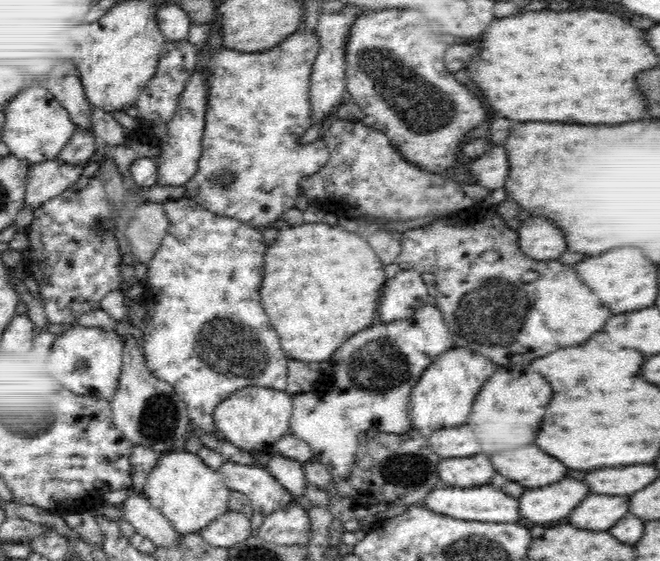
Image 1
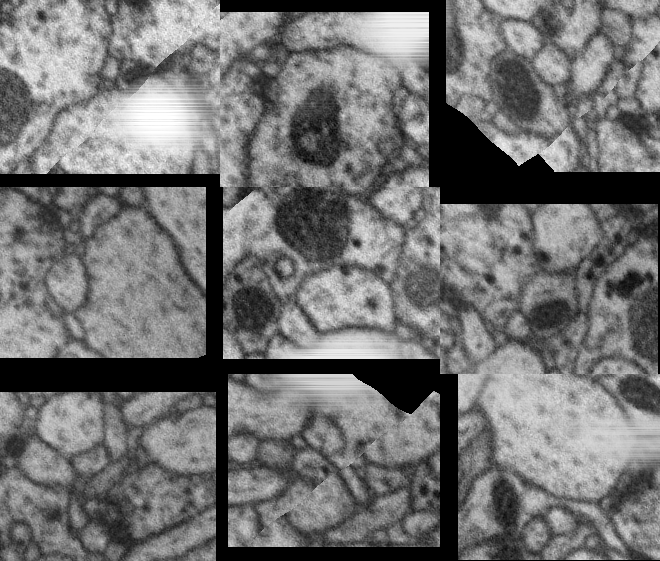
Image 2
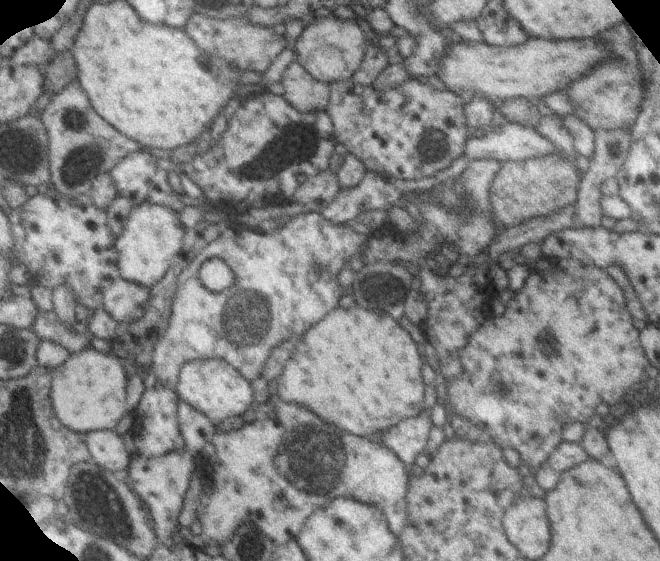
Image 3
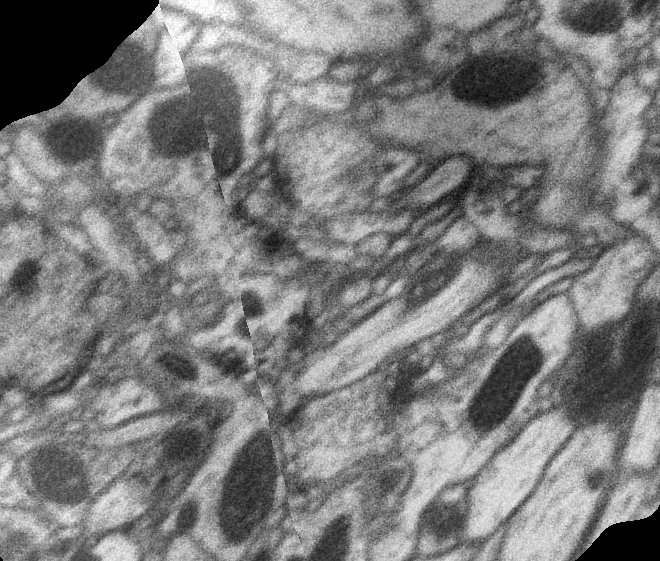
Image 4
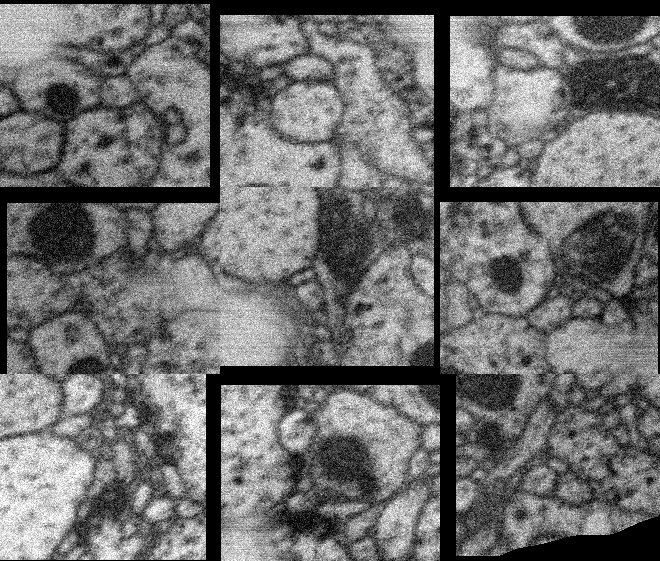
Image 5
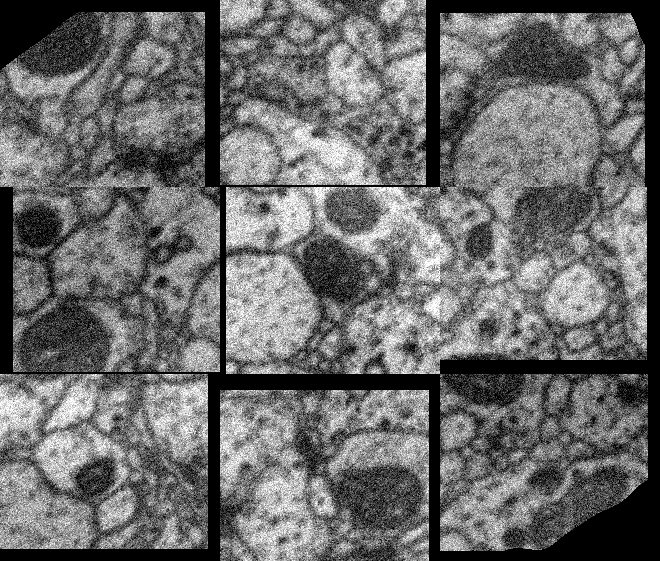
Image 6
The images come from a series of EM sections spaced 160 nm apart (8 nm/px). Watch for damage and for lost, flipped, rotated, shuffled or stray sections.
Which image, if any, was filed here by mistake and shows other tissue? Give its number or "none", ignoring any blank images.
4

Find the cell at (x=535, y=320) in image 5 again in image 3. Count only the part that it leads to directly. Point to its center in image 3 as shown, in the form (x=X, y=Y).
(x=304, y=94)

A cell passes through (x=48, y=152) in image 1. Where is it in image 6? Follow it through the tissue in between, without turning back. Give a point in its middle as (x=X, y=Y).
(x=578, y=294)

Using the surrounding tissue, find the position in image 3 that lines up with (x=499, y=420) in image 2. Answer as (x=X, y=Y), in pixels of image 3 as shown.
(x=70, y=59)

